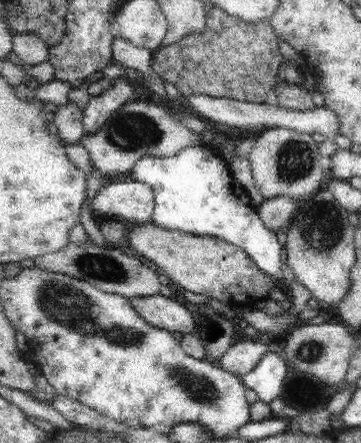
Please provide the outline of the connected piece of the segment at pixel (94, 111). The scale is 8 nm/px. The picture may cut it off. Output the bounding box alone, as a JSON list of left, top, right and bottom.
[83,77,133,135]

